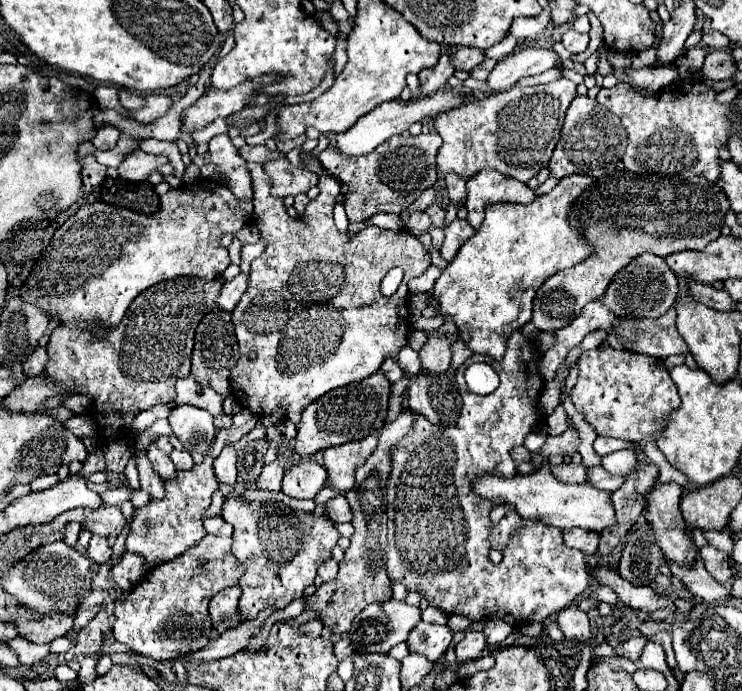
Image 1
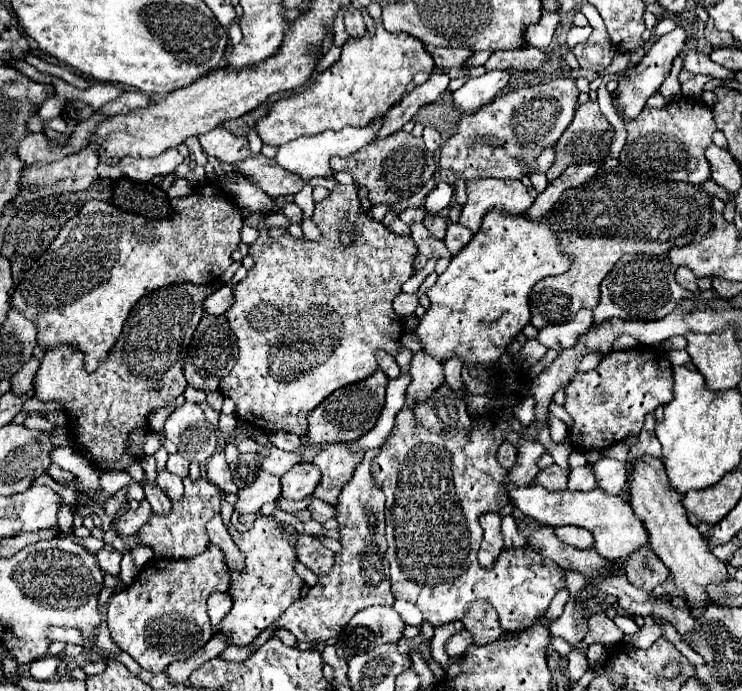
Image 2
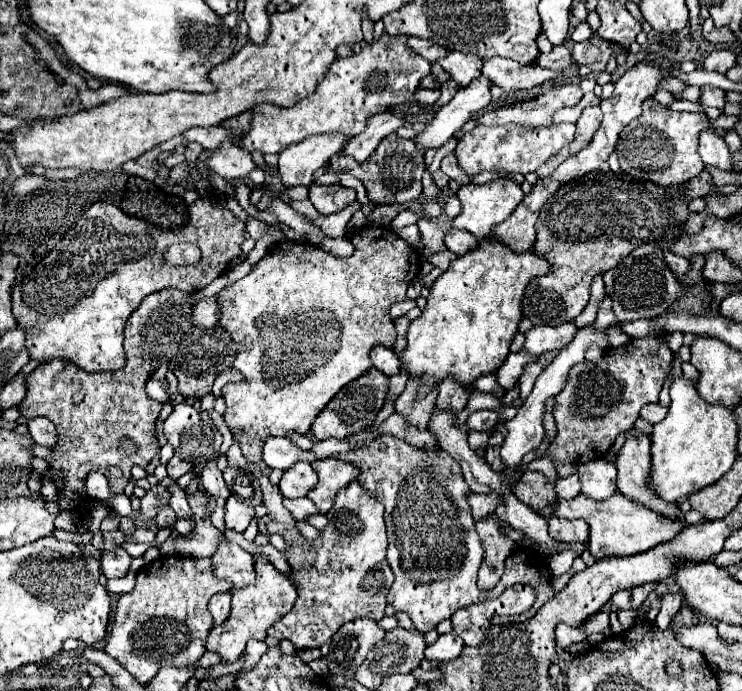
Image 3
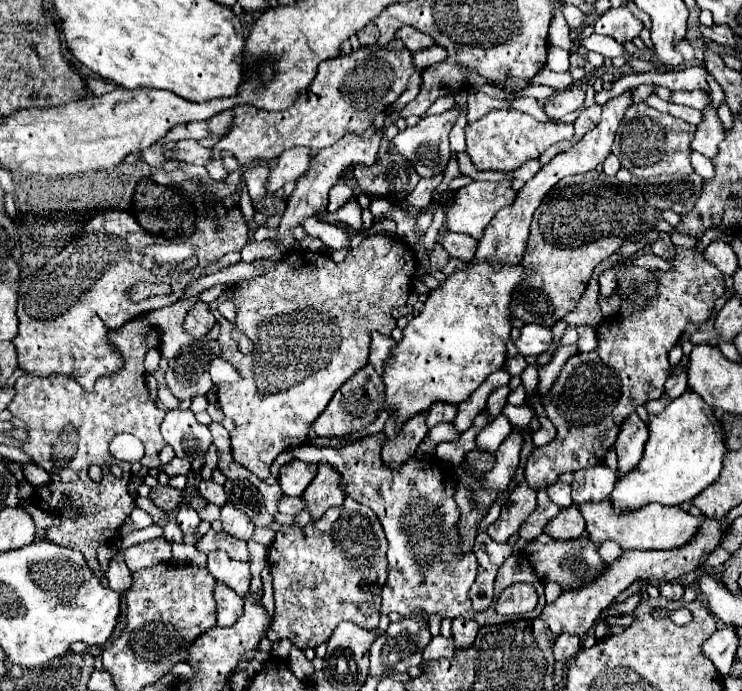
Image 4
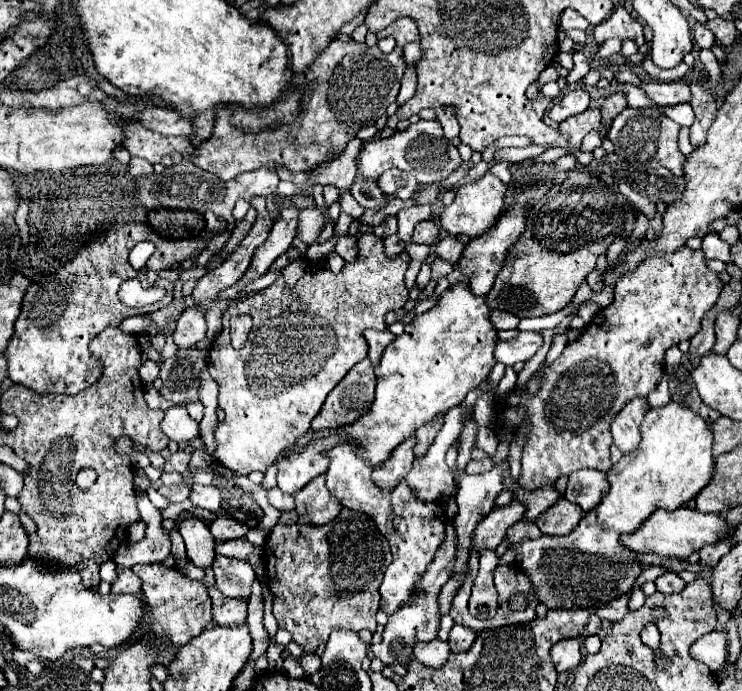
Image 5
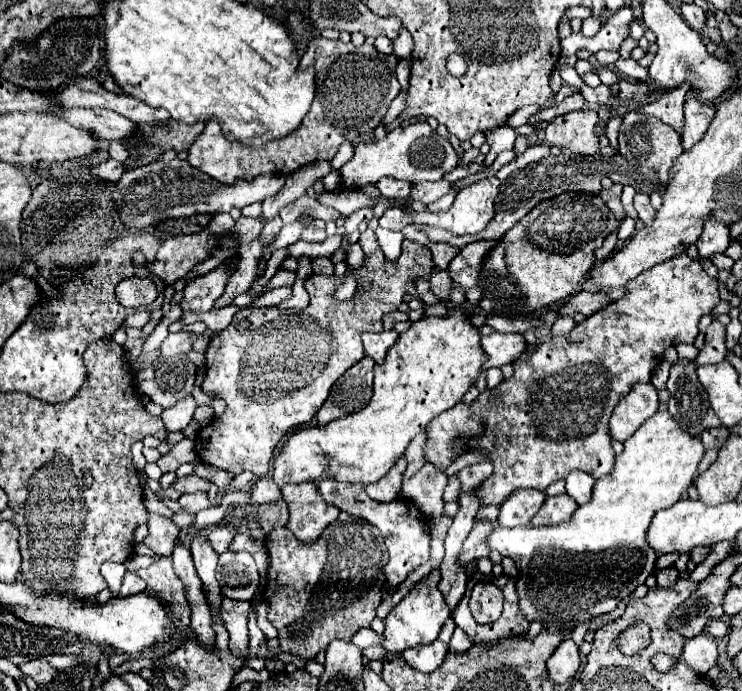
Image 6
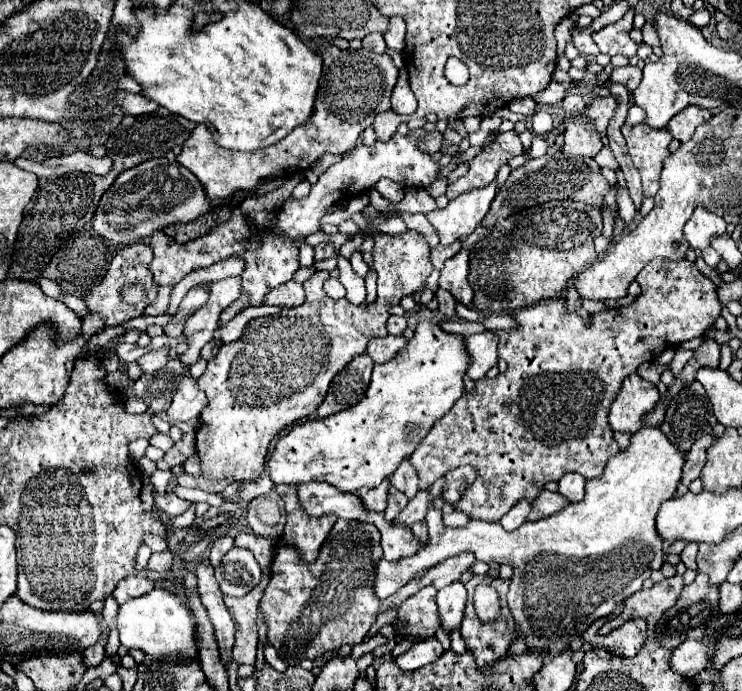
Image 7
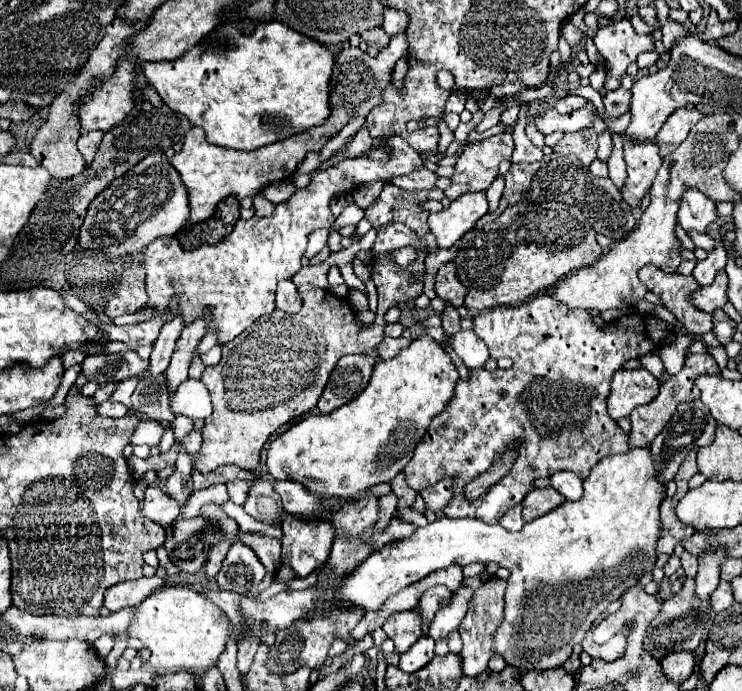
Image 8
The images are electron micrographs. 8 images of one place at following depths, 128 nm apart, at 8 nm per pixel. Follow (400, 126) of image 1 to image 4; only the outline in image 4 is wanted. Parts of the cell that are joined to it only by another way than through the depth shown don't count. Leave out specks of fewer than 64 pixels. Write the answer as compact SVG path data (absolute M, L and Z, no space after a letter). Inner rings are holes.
M308 148L284 150L276 166L270 170L266 178L266 190L272 194L272 192L278 192L286 182L296 182L296 178L308 168L308 164L310 164Z

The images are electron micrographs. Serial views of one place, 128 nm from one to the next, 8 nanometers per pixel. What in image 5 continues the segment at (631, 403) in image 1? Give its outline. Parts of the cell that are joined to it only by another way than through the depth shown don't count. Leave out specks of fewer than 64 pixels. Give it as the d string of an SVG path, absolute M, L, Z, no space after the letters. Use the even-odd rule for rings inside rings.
M680 248L672 254L660 254L648 258L636 272L624 274L616 284L614 302L608 308L602 308L592 322L584 328L584 332L570 342L562 356L556 358L548 366L542 368L542 382L538 394L530 396L526 392L528 386L520 390L510 390L506 398L494 398L496 424L506 426L508 430L518 430L522 424L528 424L528 440L522 446L522 470L518 476L520 486L524 488L540 488L552 486L560 476L568 476L580 468L594 468L600 472L608 472L610 462L610 420L630 402L632 398L642 398L652 392L662 374L664 374L664 352L670 346L676 346L682 340L690 340L700 330L700 320L710 310L722 290L722 280L716 272L708 270L704 264L702 250Z

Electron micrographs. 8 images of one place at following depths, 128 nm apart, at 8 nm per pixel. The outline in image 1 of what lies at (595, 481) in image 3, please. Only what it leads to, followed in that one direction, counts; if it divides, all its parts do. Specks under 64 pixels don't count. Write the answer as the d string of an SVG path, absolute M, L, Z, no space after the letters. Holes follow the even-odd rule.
M618 450L602 458L602 468L614 476L628 476L628 472L636 466L634 450Z

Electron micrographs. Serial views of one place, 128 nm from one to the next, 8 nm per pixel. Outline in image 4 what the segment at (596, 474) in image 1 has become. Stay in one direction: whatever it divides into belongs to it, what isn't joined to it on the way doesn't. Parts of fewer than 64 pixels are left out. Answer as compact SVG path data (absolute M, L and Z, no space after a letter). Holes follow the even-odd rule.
M556 482L552 486L548 486L548 498L558 504L560 508L568 508L572 504L572 498L570 498L570 486L564 484L564 482Z

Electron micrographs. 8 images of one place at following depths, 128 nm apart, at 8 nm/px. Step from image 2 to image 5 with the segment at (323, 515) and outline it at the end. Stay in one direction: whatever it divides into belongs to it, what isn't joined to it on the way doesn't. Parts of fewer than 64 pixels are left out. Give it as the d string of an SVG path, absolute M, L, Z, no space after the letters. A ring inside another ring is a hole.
M278 486L270 488L268 492L268 502L278 508L278 510L294 510L294 498L290 494L284 494Z

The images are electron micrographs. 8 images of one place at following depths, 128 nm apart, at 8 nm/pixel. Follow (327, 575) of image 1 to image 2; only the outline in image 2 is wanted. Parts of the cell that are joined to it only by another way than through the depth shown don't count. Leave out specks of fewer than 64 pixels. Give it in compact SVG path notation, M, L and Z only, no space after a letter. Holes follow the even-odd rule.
M302 534L298 538L298 544L296 544L296 552L298 552L298 560L302 564L306 564L314 574L324 574L328 572L328 568L332 566L334 562L334 552L324 548L318 540L314 540L314 536L308 536L308 534Z

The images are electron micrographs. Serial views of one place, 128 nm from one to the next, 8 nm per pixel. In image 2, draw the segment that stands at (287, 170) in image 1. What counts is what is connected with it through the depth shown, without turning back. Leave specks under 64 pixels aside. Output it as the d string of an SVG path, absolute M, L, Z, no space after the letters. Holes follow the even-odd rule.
M256 154L256 156L240 160L240 162L234 162L232 166L236 168L236 172L246 176L250 182L254 182L258 188L262 188L272 198L292 196L292 194L300 192L306 184L310 184L310 186L324 186L328 190L338 186L336 178L302 180L300 176L280 168L276 164L276 160L270 160L270 158L262 156L262 154Z

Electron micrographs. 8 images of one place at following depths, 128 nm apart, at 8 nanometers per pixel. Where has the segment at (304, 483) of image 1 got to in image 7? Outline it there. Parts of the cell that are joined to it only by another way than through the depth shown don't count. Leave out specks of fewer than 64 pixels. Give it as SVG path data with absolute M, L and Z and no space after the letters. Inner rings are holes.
M420 322L412 340L384 364L374 364L372 380L366 396L348 410L336 412L328 418L306 420L296 424L282 436L268 460L270 478L274 484L302 484L302 482L328 482L340 492L356 492L360 488L374 488L390 478L404 458L408 458L430 432L432 424L450 412L452 404L464 394L462 376L468 370L468 354L462 348L462 336L444 332L438 324Z

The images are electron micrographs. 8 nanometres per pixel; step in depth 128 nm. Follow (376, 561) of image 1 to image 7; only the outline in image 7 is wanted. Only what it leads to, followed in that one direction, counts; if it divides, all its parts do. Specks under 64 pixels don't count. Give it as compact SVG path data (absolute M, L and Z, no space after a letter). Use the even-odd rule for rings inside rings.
M338 520L320 550L320 556L314 564L300 564L300 556L292 552L288 546L280 546L276 550L276 558L272 562L270 584L264 590L260 610L268 618L268 642L280 650L280 658L296 664L300 660L314 660L328 650L338 650L344 644L356 646L364 640L366 632L376 620L376 608L380 600L372 592L372 576L376 568L376 560L382 558L380 548L380 532L374 524L360 520Z

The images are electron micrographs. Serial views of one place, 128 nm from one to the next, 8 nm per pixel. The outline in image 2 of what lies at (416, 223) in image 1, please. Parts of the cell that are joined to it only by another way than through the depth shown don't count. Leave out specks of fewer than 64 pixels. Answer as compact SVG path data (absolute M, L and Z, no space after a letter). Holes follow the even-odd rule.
M412 224L410 228L412 228L412 240L416 242L418 254L426 256L428 260L430 258L436 258L436 260L440 260L440 258L452 258L452 254L448 252L448 248L442 242L434 240L422 224Z

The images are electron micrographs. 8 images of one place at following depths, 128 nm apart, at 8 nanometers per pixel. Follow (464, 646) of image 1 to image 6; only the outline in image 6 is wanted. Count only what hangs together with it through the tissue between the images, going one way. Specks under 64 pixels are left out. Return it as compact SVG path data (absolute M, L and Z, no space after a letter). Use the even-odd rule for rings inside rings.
M434 640L432 644L420 644L416 648L404 650L402 658L406 660L406 664L412 664L414 670L432 672L444 662L446 652L448 652L448 646L440 640Z

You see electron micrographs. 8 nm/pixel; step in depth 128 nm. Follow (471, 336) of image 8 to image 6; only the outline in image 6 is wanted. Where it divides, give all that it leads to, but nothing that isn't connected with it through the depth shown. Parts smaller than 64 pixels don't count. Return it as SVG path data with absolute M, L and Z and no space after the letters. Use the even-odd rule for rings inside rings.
M492 332L490 336L480 338L482 350L488 354L488 360L480 368L480 374L476 378L476 386L480 392L486 388L486 370L492 366L504 366L514 360L514 356L520 356L520 352L526 348L526 340L522 334L500 334Z

